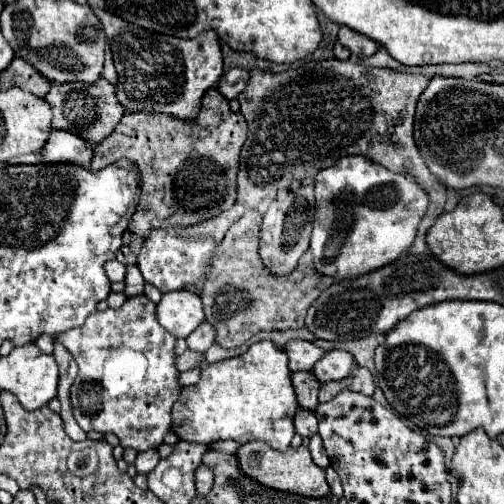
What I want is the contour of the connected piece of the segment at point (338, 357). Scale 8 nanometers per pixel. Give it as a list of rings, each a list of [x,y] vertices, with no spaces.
[[[331,350],[327,352],[313,368],[313,374],[319,378],[319,382],[333,382],[333,380],[343,380],[351,370],[357,366],[355,358],[351,358],[349,352],[345,350]]]

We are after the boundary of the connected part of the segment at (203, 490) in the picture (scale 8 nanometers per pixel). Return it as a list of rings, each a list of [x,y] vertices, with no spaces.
[[[199,464],[195,470],[195,488],[199,496],[207,496],[213,488],[213,470],[205,464]]]

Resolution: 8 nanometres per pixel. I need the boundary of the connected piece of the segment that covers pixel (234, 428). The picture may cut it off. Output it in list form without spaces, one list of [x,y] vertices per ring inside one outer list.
[[[269,340],[253,342],[251,348],[235,358],[205,364],[201,368],[199,382],[181,390],[179,400],[173,406],[173,432],[187,442],[213,442],[213,440],[235,440],[239,444],[251,440],[265,440],[275,450],[287,450],[295,436],[293,418],[299,410],[295,388],[291,382],[291,370],[285,350],[277,348]]]

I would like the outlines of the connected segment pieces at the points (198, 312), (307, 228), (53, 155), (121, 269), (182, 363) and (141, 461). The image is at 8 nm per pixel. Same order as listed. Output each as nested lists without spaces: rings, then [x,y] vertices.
[[[171,290],[157,304],[157,320],[177,338],[187,338],[203,320],[201,298],[193,290]]]
[[[299,186],[291,190],[285,200],[275,200],[273,206],[263,216],[261,234],[259,234],[259,256],[271,274],[283,276],[295,270],[299,258],[309,250],[309,236],[313,228],[315,214],[315,192],[313,186]]]
[[[53,130],[41,154],[33,154],[33,164],[59,164],[71,162],[75,166],[87,166],[91,162],[93,150],[87,142],[71,132]]]
[[[109,260],[105,264],[105,270],[107,270],[107,276],[109,276],[111,282],[123,282],[123,278],[125,278],[125,266],[121,262]]]
[[[187,350],[185,354],[181,354],[181,356],[177,356],[175,358],[175,368],[177,370],[191,370],[191,368],[195,368],[197,366],[197,362],[199,362],[199,354],[195,354],[195,352],[191,352],[191,350]]]
[[[147,450],[147,452],[137,454],[135,468],[137,468],[137,472],[141,472],[141,474],[149,474],[149,472],[157,466],[157,462],[159,462],[157,450]]]

